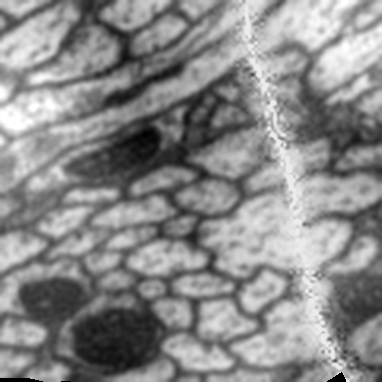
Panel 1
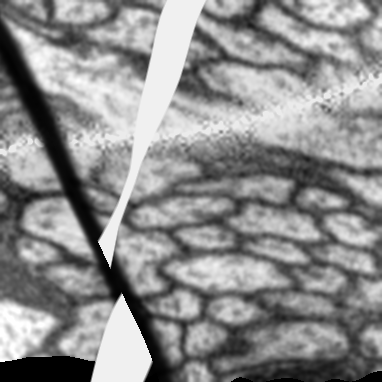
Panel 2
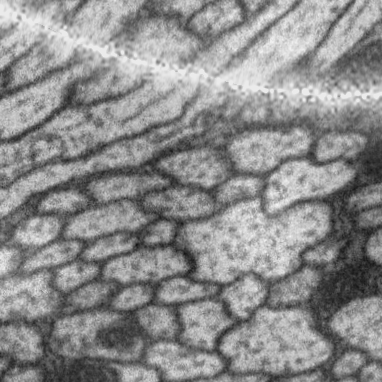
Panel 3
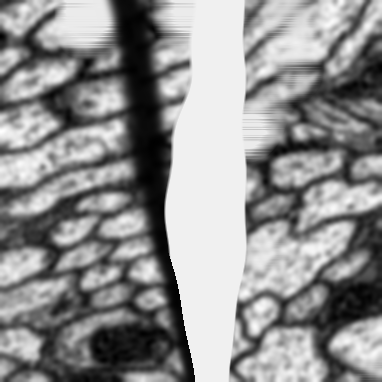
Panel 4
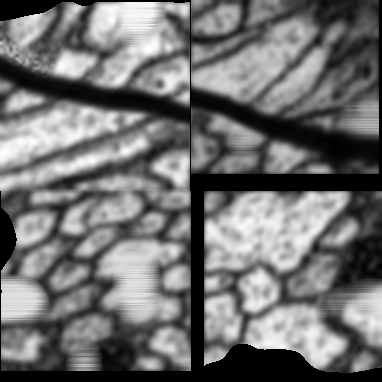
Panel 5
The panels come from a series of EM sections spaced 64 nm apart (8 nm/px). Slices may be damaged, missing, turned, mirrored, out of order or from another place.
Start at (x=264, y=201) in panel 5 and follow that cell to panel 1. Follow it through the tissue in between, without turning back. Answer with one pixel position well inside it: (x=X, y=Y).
(x=260, y=232)

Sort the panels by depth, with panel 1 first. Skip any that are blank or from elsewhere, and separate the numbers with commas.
1, 4, 3, 2, 5

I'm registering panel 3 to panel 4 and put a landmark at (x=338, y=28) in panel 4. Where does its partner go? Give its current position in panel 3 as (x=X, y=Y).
(x=339, y=11)

